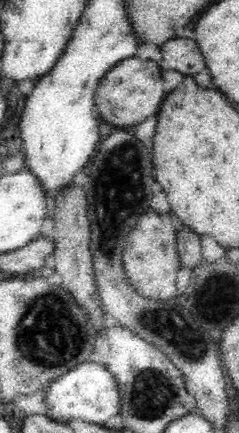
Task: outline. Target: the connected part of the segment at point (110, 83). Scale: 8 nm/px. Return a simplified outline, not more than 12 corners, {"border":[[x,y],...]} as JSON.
{"border":[[137,55],[97,84],[100,115],[130,127],[157,113],[161,67]]}

